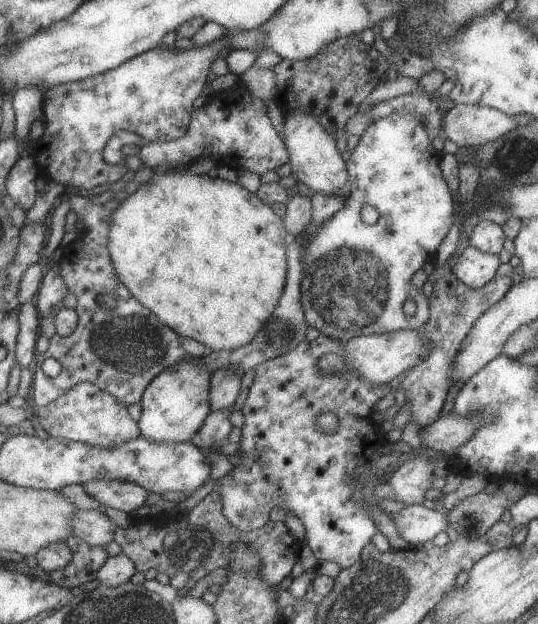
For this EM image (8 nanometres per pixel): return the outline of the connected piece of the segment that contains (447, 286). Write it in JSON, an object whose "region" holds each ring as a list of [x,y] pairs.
{"region":[[[449,260],[441,267],[429,267],[428,279],[434,285],[432,295],[429,298],[430,318],[425,325],[422,325],[421,333],[429,341],[429,357],[417,363],[417,367],[404,371],[400,388],[406,393],[411,409],[411,420],[415,421],[421,428],[431,425],[441,416],[441,409],[445,405],[445,397],[449,391],[449,375],[453,367],[455,353],[459,353],[463,339],[467,337],[471,327],[481,315],[488,309],[499,303],[503,296],[509,291],[513,284],[511,276],[496,275],[489,283],[479,289],[471,289],[465,286],[449,269]]]}

